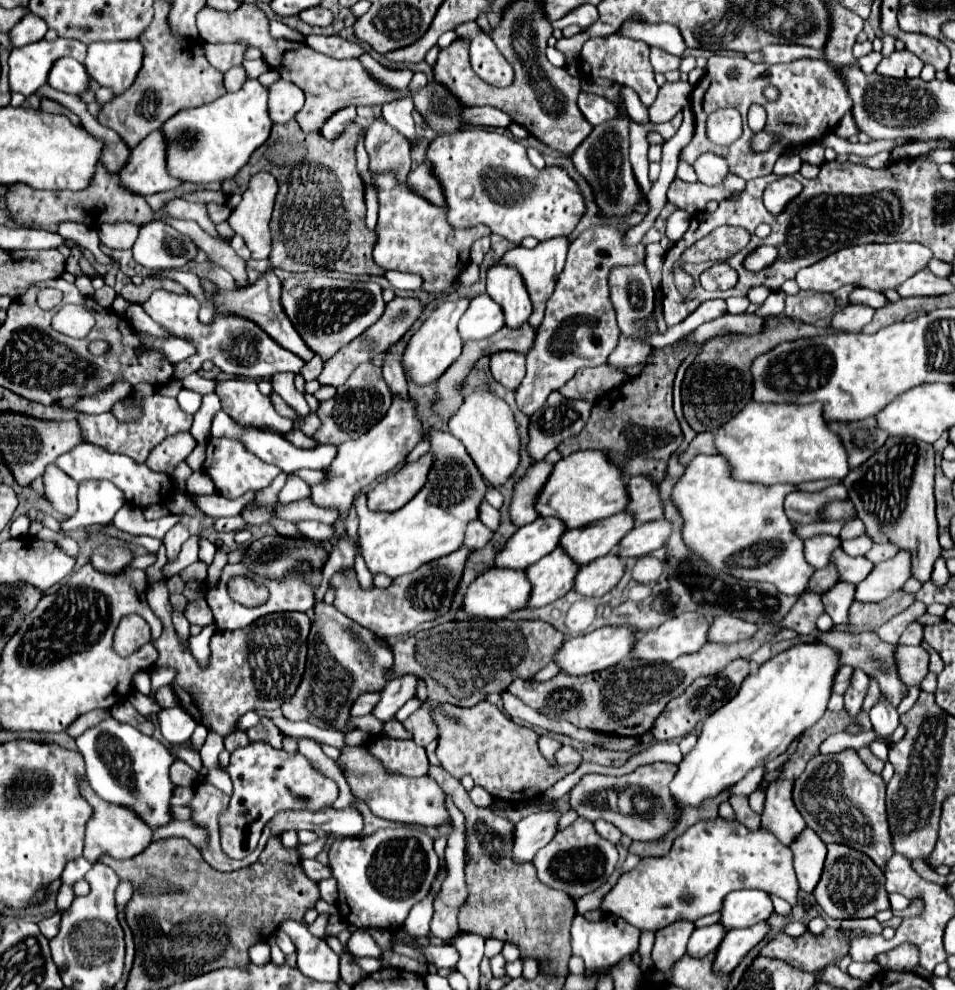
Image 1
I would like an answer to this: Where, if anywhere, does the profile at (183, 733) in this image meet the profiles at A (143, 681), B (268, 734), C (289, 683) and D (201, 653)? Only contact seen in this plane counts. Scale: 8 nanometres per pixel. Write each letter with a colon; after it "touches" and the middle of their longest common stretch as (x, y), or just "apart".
A: apart
B: apart
C: touches (188, 713)
D: apart

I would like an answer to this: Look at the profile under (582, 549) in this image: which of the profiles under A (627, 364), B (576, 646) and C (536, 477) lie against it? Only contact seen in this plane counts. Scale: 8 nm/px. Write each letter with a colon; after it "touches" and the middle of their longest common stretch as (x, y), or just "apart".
A: apart
B: apart
C: apart

